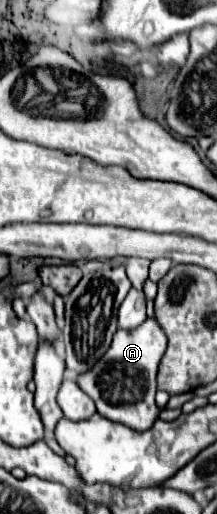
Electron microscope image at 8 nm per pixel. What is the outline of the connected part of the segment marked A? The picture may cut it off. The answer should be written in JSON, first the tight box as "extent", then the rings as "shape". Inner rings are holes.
{"extent":[78,318,166,430],"shape":[[[146,318],[146,322],[134,330],[118,330],[114,334],[112,346],[110,350],[96,362],[96,366],[92,370],[88,370],[86,374],[78,376],[78,386],[94,400],[98,412],[114,422],[122,422],[124,426],[132,428],[132,430],[148,430],[152,426],[152,422],[156,422],[158,414],[162,412],[162,408],[156,406],[156,372],[158,372],[158,364],[162,360],[162,354],[166,352],[166,334],[160,330],[156,318]]]}

